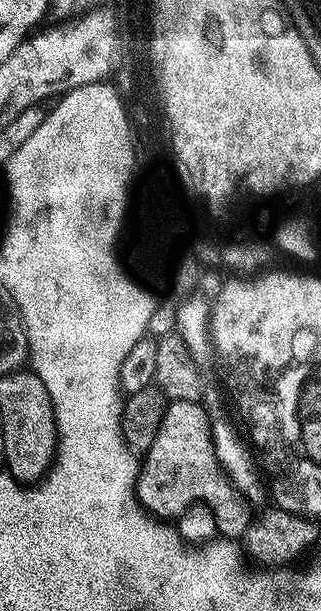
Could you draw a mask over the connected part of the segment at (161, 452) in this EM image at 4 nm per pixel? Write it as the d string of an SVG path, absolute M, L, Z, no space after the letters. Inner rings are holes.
M170 400L161 417L153 443L142 456L135 495L139 505L160 521L175 521L196 503L203 503L216 519L218 534L224 539L239 541L253 522L252 504L231 484L223 466L215 456L211 441L211 424L202 402Z

